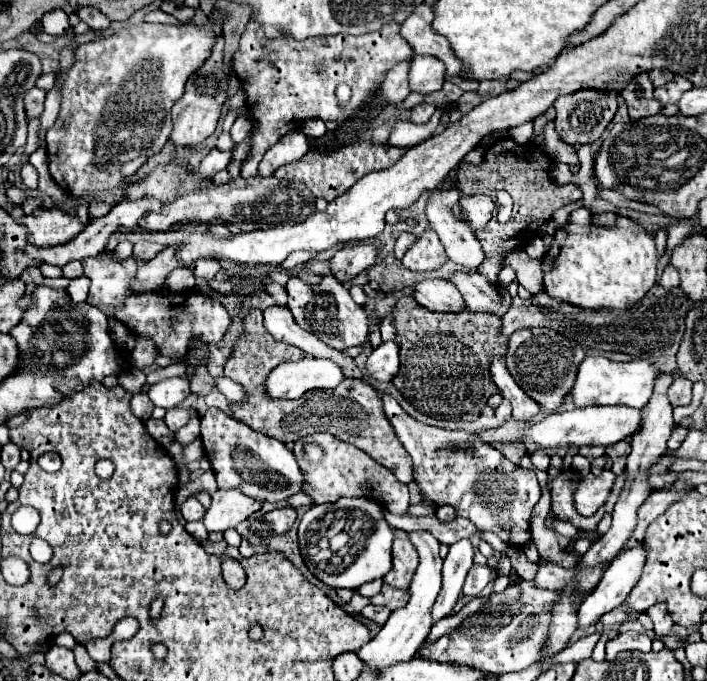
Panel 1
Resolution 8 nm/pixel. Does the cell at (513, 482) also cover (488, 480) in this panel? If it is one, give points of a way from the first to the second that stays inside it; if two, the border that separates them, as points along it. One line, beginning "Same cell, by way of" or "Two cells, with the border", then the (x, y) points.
Same cell, by way of (501, 477)

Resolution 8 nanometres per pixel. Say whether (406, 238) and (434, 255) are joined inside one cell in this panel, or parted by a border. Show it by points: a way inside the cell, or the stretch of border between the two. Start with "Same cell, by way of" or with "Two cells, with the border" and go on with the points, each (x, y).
Two cells, with the border (401, 261), (403, 260), (405, 253), (414, 245), (414, 242), (416, 242)

